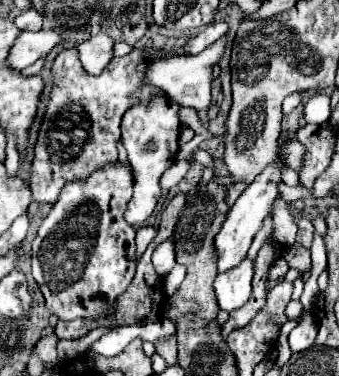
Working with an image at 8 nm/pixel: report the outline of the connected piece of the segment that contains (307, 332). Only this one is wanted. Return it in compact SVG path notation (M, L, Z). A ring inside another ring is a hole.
M306 310L306 312L300 316L298 326L296 326L296 328L290 332L290 336L288 336L292 352L302 352L302 350L310 348L310 346L314 344L316 332L318 332L316 316L314 316L312 310Z

